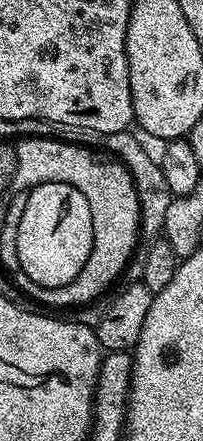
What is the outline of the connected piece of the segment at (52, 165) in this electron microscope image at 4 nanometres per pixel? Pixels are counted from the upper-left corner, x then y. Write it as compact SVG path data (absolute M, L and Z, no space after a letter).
M28 137L21 143L24 144L16 147L16 175L20 183L40 183L40 179L68 179L68 183L76 183L76 187L88 195L88 203L92 203L92 215L96 215L96 251L92 251L92 259L88 259L88 267L84 267L84 275L80 275L76 283L65 287L63 291L34 292L35 301L45 303L48 307L83 307L101 298L100 294L123 273L136 247L136 234L140 231L142 216L132 174L115 158L99 159L96 153L84 155L84 150L72 151L72 142L69 147L60 147L60 137Z

